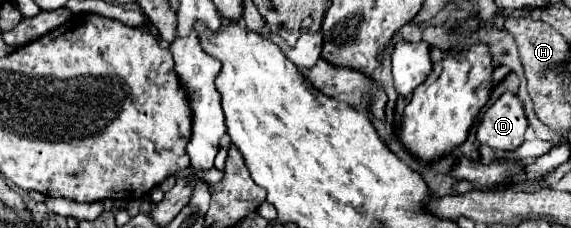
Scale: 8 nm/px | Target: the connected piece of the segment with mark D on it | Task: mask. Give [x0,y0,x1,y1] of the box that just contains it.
[476,92,528,152]

